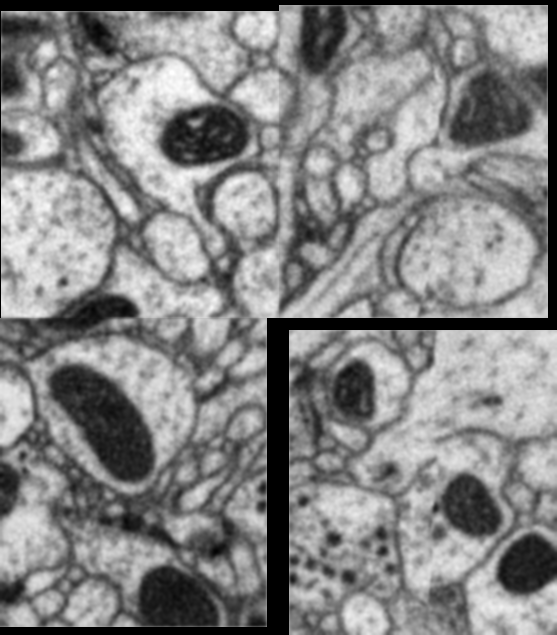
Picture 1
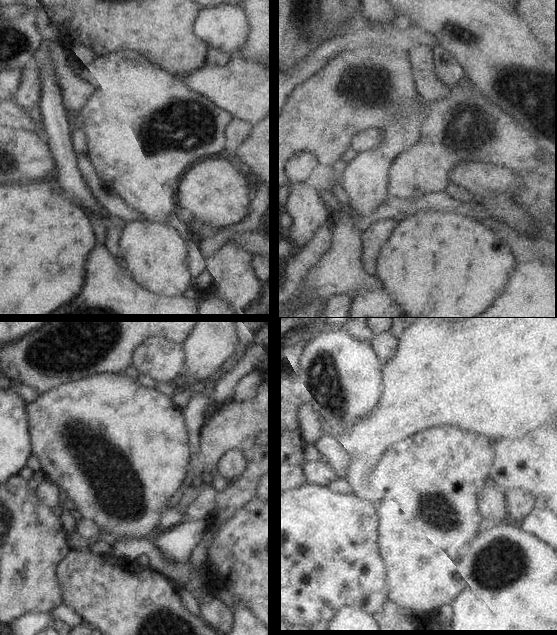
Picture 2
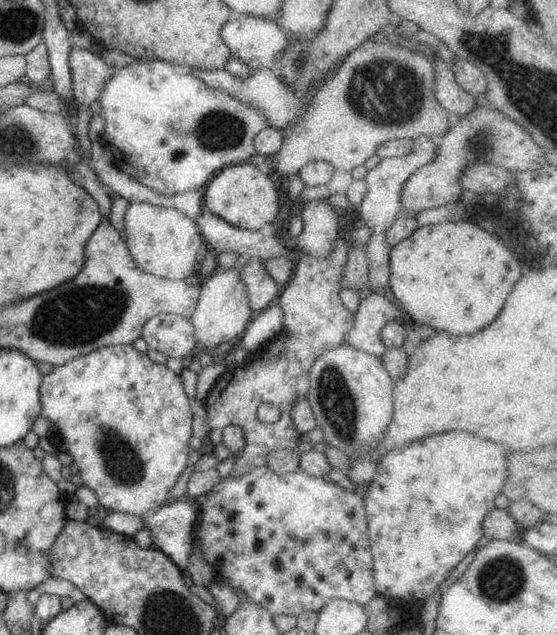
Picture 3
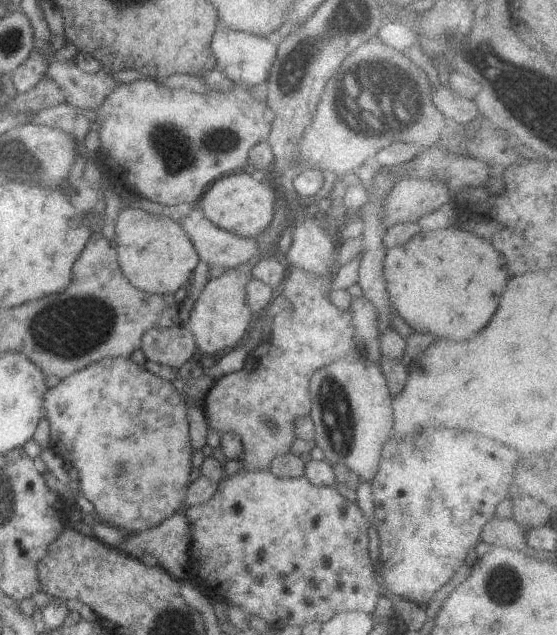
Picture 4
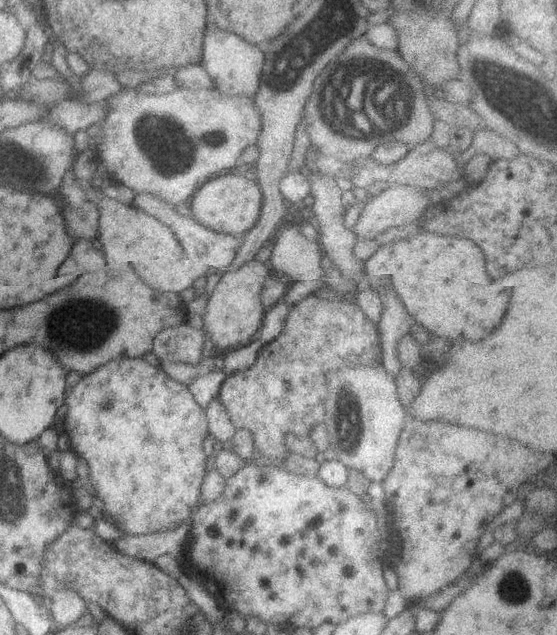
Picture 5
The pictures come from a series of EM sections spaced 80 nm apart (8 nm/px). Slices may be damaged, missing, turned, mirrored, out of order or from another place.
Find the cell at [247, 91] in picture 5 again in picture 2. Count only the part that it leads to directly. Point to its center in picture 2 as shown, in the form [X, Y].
[223, 28]

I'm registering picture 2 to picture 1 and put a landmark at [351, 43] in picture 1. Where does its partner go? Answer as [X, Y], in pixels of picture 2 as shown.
[330, 41]

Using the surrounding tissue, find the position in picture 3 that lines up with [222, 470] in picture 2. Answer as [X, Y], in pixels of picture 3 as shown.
[226, 446]

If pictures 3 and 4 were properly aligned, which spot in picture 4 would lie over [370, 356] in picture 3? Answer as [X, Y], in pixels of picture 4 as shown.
[367, 362]

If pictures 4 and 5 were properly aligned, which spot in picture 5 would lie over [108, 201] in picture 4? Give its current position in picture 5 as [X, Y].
[96, 202]

